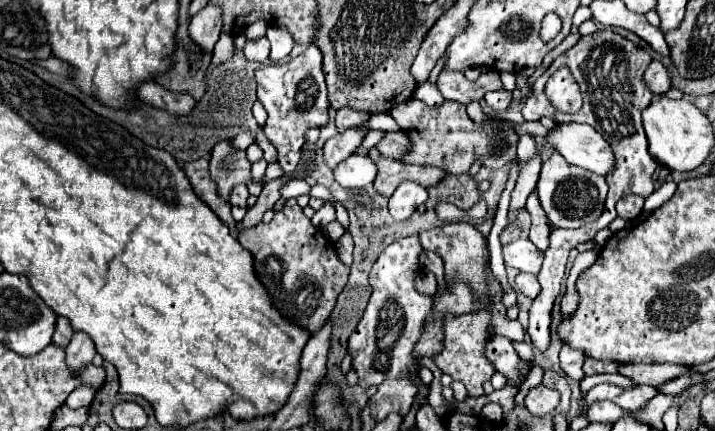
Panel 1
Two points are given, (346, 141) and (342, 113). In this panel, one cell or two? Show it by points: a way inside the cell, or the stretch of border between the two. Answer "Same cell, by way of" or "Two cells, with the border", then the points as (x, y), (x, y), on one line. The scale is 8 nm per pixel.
Two cells, with the border (339, 133), (344, 132), (345, 130), (347, 130), (347, 128), (352, 128), (354, 125), (359, 125), (360, 123), (367, 121)

